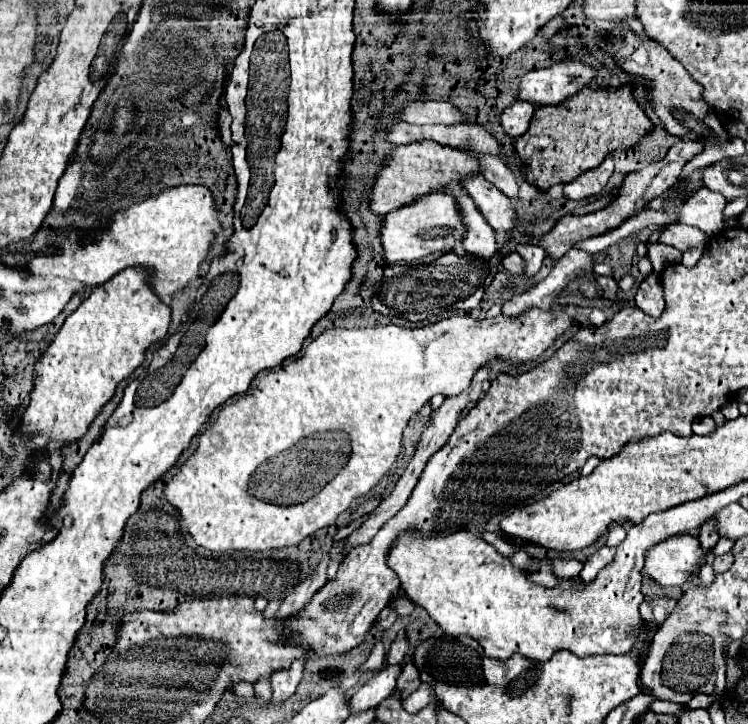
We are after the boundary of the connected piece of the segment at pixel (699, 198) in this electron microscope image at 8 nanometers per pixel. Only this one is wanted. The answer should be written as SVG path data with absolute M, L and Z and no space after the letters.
M707 187L699 189L697 195L681 207L681 219L687 225L699 227L709 237L719 233L723 229L723 209L727 205L727 199L719 193L709 191Z

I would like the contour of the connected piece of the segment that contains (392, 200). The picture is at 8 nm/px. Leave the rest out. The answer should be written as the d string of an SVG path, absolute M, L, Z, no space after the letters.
M435 141L399 145L387 153L381 171L375 175L373 191L369 195L369 209L377 215L385 215L393 209L411 203L417 195L439 191L445 183L461 181L463 177L469 177L473 173L479 173L479 163L475 157L465 155L461 149L443 147Z

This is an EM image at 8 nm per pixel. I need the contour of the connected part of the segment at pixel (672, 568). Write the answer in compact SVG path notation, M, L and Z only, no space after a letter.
M691 535L671 537L651 547L651 551L647 551L641 575L653 579L663 587L673 585L681 587L691 579L693 571L697 571L699 565L711 557L713 553L711 551L705 553L697 537Z

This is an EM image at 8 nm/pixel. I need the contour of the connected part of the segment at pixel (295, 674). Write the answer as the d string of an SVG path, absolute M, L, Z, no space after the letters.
M301 657L291 665L291 669L273 673L273 677L271 677L271 691L273 691L271 705L279 705L279 703L287 701L297 691L297 685L303 675L303 663L305 663L305 659Z

